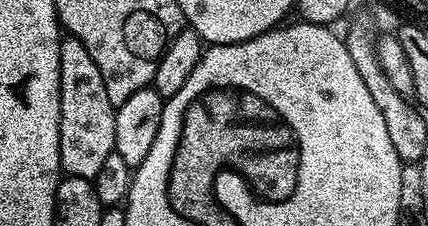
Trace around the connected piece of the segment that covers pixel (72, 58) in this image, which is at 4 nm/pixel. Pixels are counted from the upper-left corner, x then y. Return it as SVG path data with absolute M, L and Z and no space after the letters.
M67 35L63 39L60 46L60 162L62 163L62 171L65 175L75 176L76 178L84 178L93 181L96 174L100 174L100 166L104 166L104 162L108 159L108 154L112 154L114 150L114 139L116 138L116 118L114 113L116 106L112 102L108 102L108 90L104 90L104 78L100 78L100 70L96 66L96 62L92 62L92 54L88 54L88 50L84 50L84 42L80 42L76 37Z

